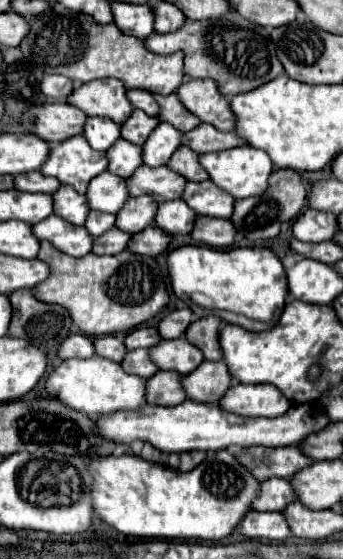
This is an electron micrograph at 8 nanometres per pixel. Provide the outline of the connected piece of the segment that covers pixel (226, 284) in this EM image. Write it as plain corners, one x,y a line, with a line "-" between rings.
184,245
168,255
170,281
176,297
192,301
196,317
218,315
228,323
242,325
250,331
270,329
280,321
288,297
288,279
282,261
274,251
264,247
212,249

